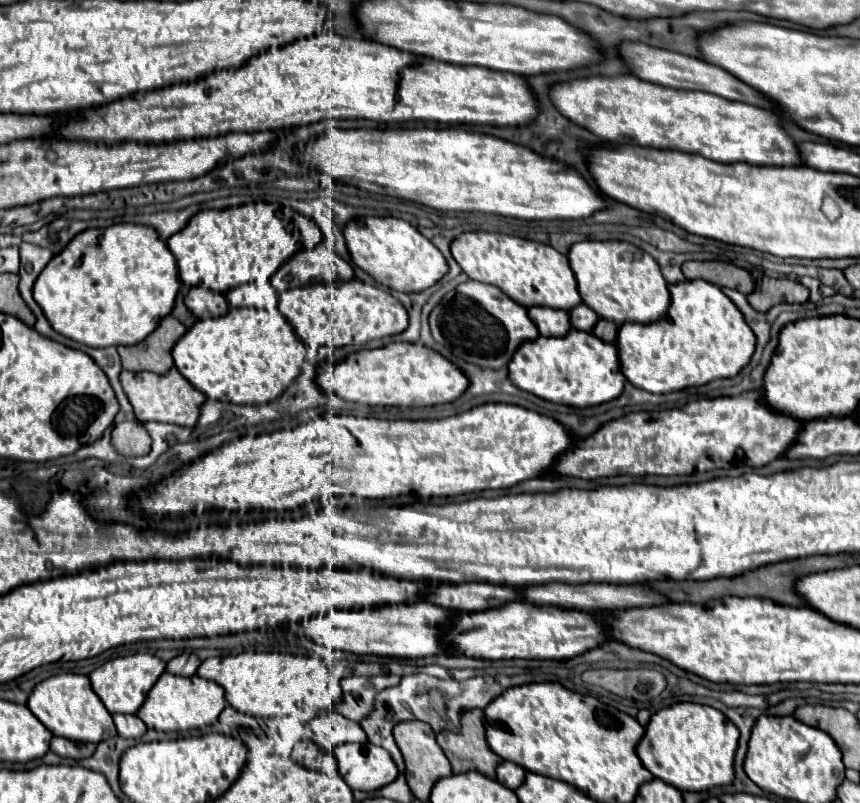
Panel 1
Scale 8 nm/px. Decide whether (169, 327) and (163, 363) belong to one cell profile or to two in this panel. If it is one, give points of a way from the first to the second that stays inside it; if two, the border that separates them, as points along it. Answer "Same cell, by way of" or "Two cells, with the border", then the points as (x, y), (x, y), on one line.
Same cell, by way of (162, 345)

